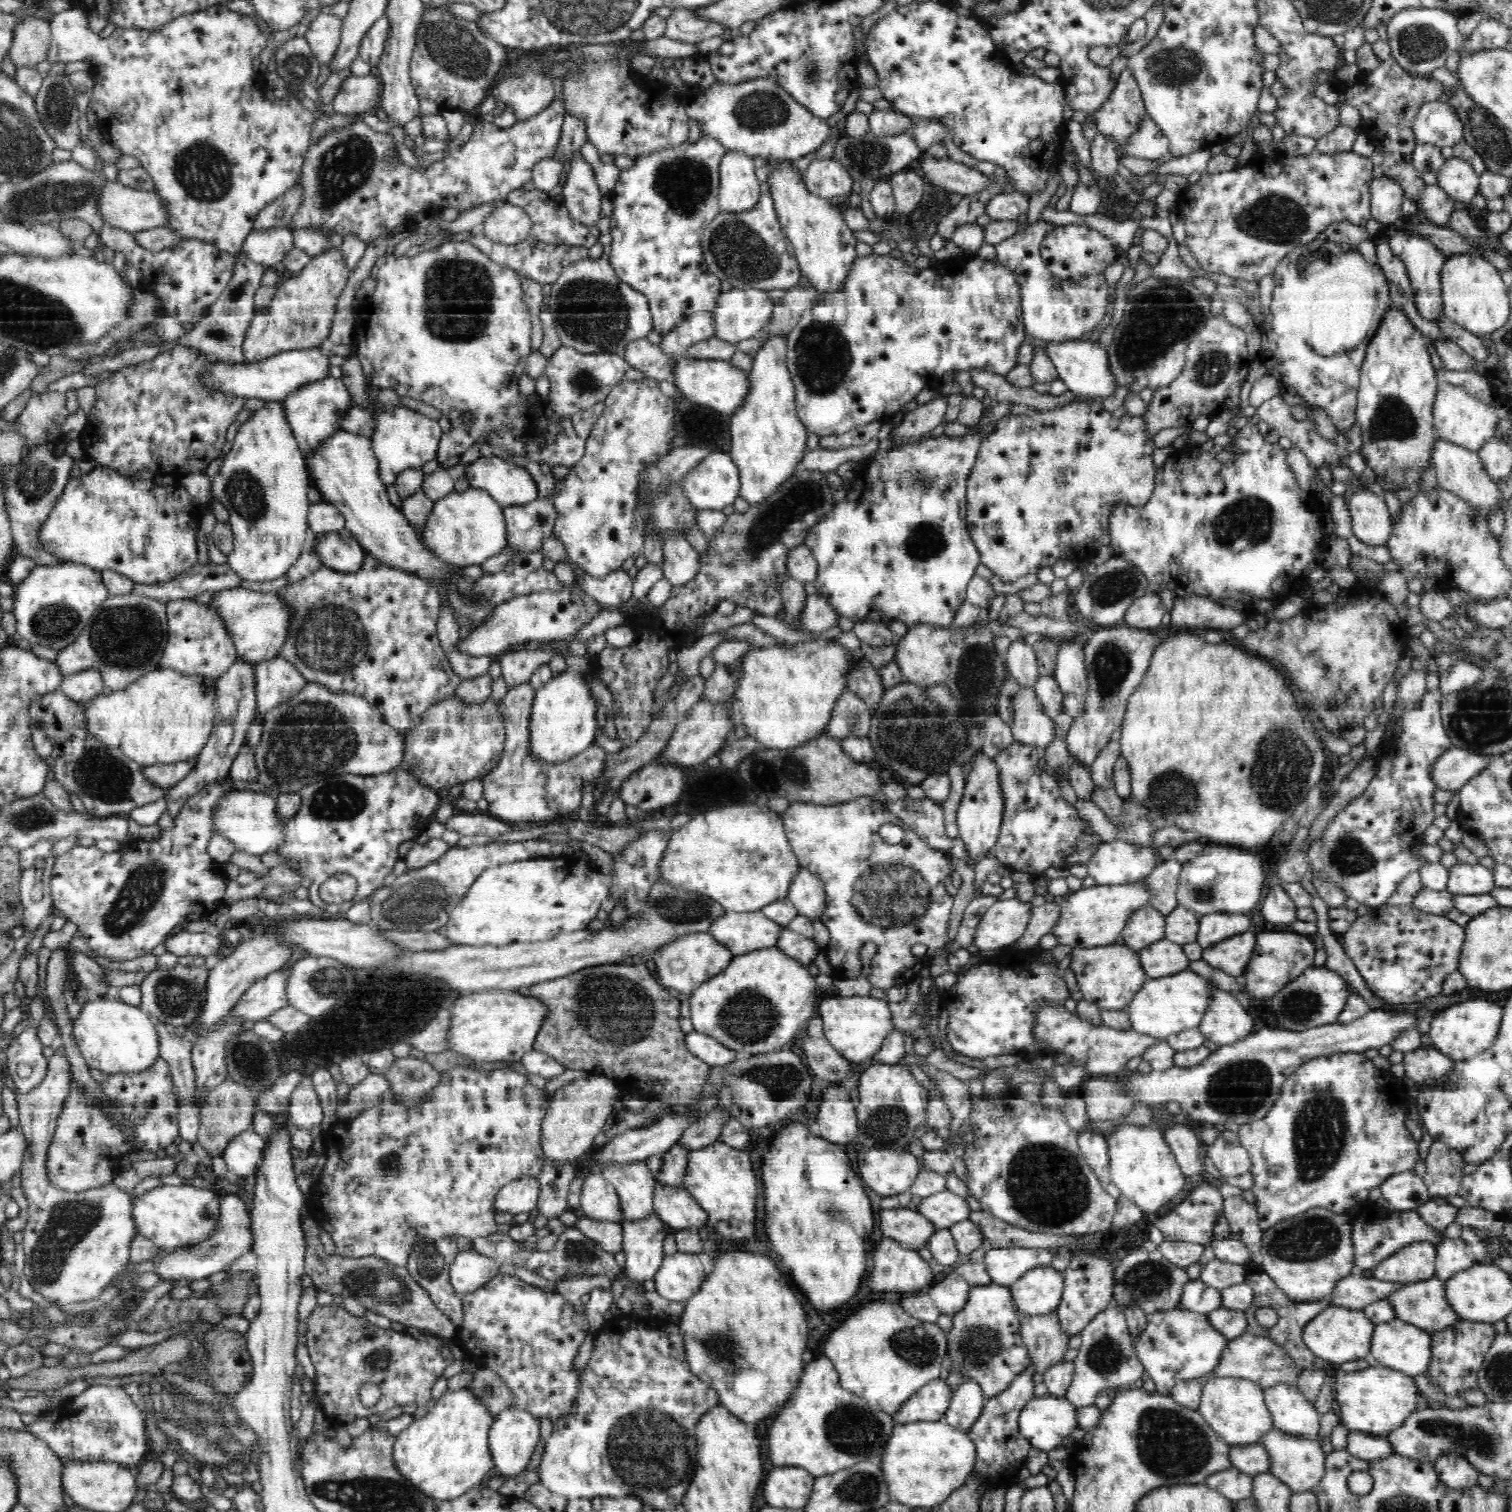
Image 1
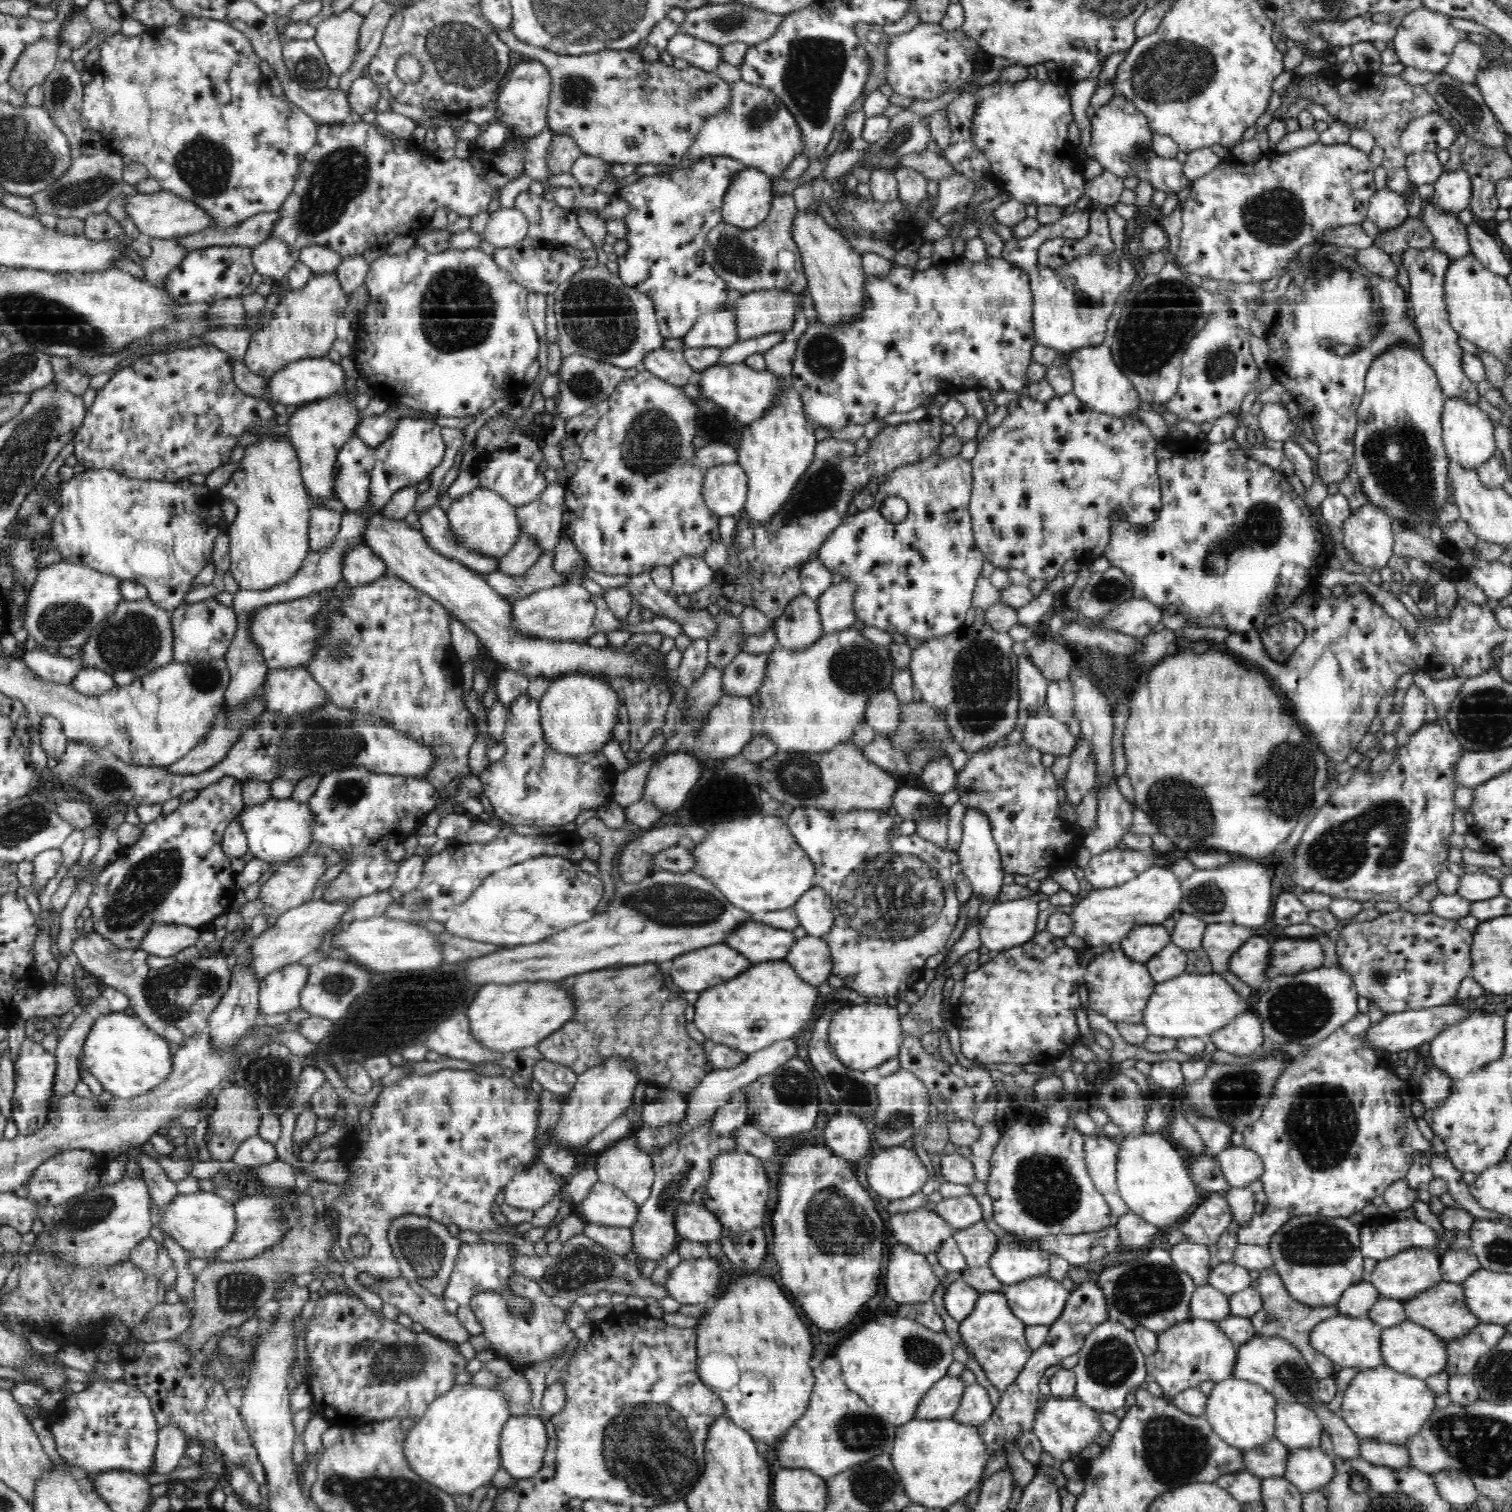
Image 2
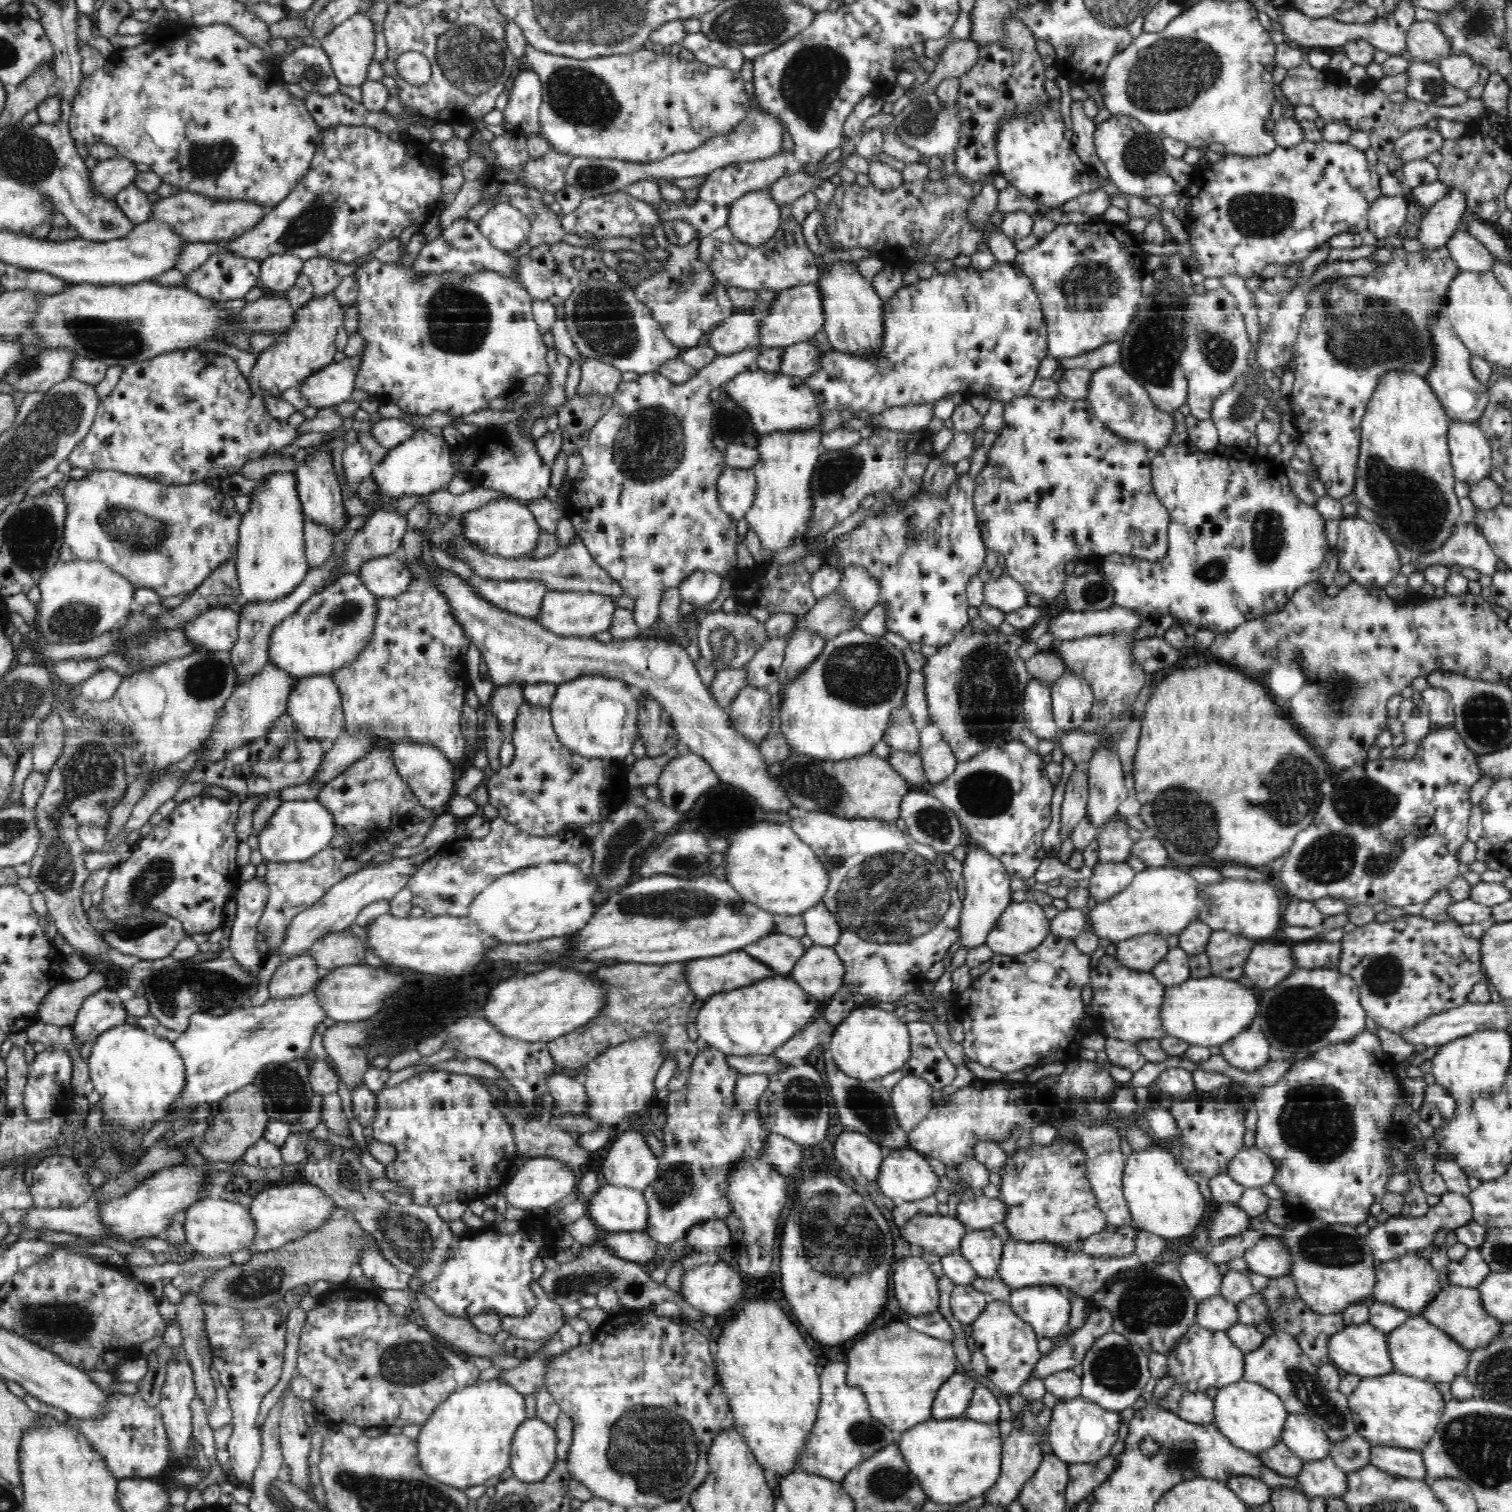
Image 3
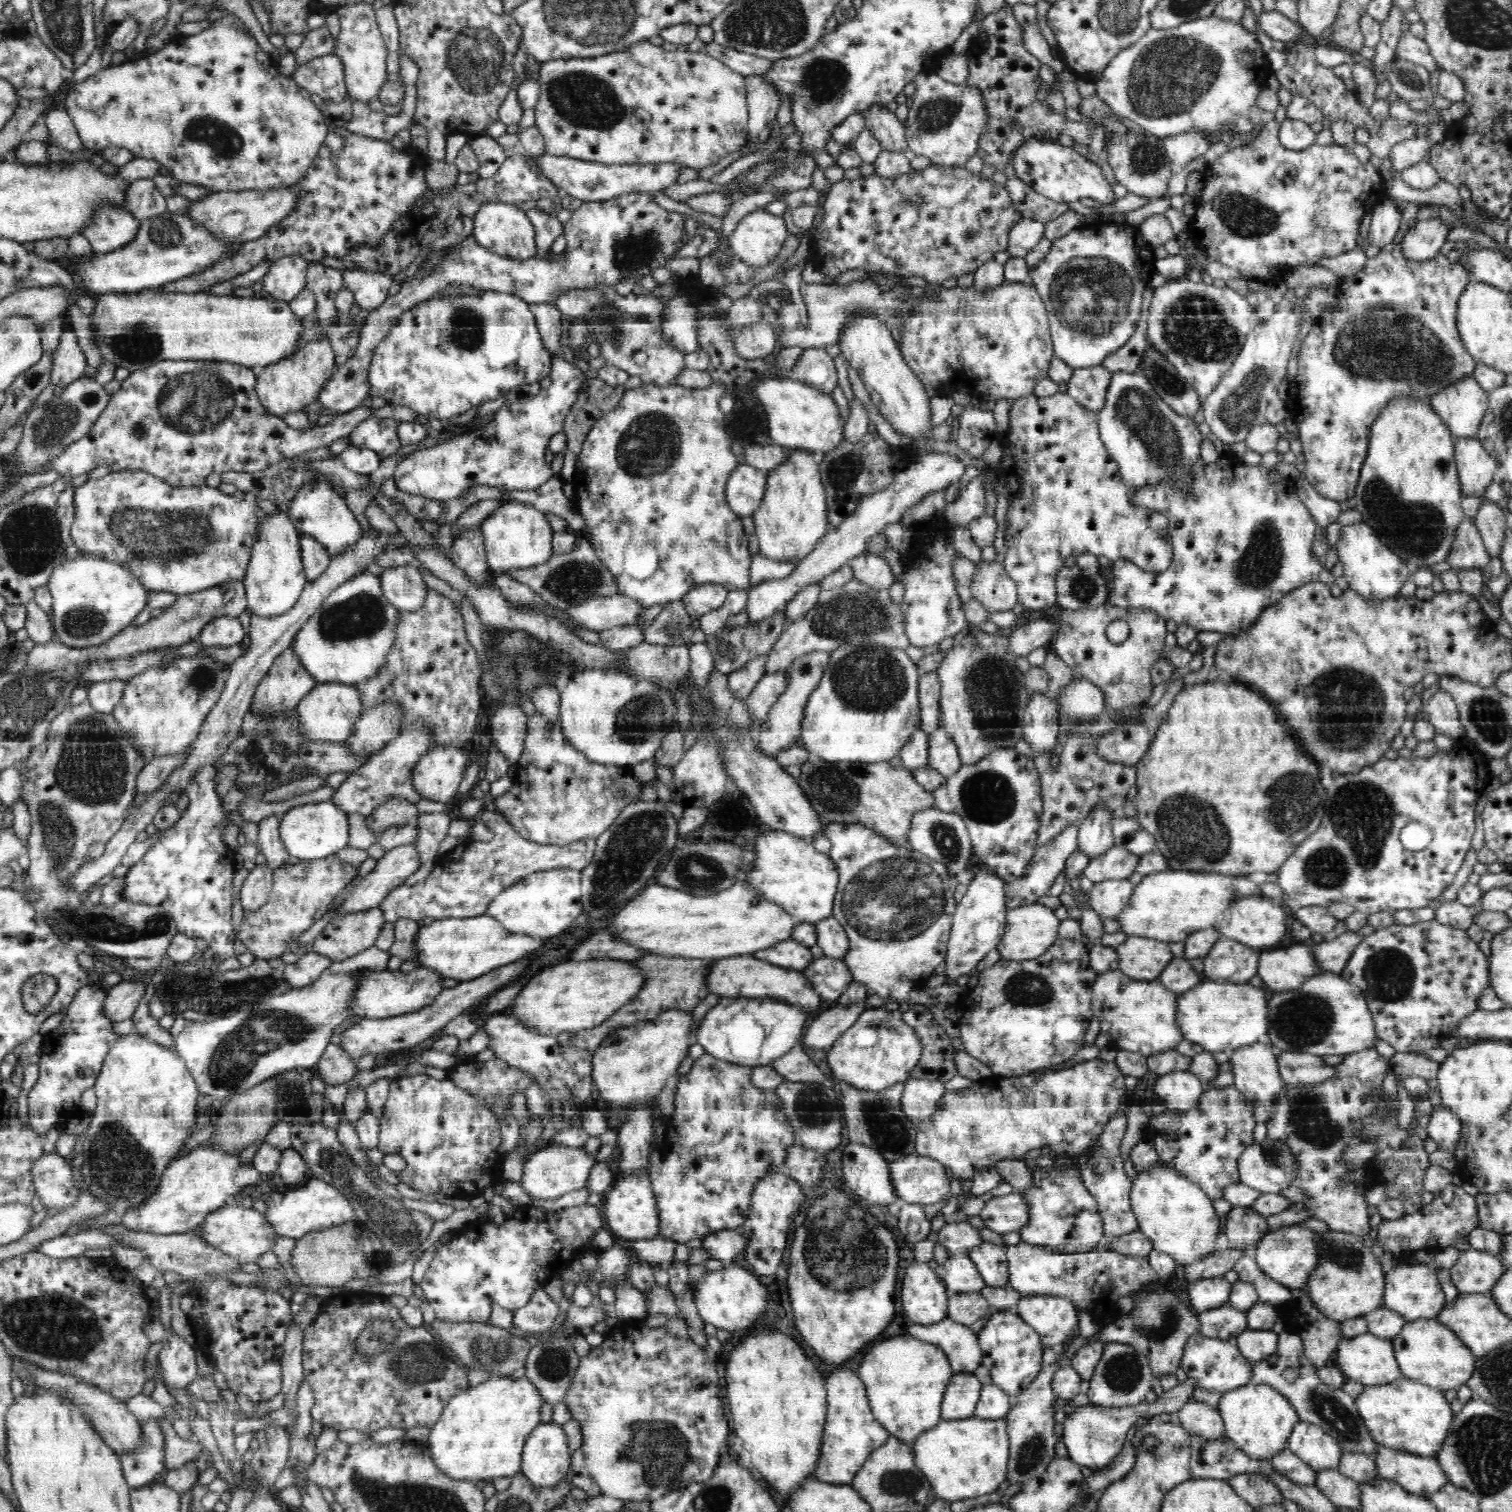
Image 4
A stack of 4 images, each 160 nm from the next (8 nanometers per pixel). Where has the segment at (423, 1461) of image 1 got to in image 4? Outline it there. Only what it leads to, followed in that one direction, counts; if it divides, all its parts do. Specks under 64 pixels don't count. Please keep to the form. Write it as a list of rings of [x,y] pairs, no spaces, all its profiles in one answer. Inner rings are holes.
[[[489,1376],[482,1384],[469,1385],[466,1390],[451,1398],[438,1422],[430,1428],[427,1447],[440,1472],[456,1480],[488,1480],[514,1476],[523,1466],[523,1448],[528,1436],[541,1423],[540,1407],[544,1402],[539,1389],[525,1376],[514,1379]]]

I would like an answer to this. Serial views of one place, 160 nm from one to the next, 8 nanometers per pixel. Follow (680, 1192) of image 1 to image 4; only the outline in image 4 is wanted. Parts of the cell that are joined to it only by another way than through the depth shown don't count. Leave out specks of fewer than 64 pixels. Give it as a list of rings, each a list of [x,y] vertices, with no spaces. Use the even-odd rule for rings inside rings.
[[[736,1229],[716,1231],[701,1241],[702,1248],[706,1250],[711,1259],[720,1260],[728,1265],[748,1246],[747,1238]]]

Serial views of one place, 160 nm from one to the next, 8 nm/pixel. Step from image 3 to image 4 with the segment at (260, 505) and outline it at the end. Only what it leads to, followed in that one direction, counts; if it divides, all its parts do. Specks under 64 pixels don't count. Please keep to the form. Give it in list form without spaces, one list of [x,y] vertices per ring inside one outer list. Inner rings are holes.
[[[284,511],[268,515],[258,532],[250,563],[242,580],[247,596],[247,608],[269,619],[286,614],[299,602],[301,592],[308,584],[300,556],[300,539]]]

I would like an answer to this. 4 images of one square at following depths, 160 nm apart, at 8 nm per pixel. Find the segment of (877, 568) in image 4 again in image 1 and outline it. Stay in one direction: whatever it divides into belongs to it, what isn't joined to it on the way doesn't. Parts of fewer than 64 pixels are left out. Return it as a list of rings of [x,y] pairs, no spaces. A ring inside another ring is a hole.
[[[806,595],[799,616],[799,630],[802,632],[824,632],[832,626],[837,626],[839,616],[838,611],[834,610],[821,595]]]

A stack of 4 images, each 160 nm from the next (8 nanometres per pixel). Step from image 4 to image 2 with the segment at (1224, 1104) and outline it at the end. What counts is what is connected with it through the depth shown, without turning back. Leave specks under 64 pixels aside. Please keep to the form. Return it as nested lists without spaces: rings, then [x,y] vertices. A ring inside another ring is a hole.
[[[1188,1112],[1186,1120],[1196,1127],[1204,1141],[1204,1152],[1201,1152],[1201,1156],[1216,1158],[1220,1152],[1232,1146],[1230,1136],[1233,1132],[1228,1122],[1216,1120],[1214,1117],[1204,1118],[1196,1112]]]

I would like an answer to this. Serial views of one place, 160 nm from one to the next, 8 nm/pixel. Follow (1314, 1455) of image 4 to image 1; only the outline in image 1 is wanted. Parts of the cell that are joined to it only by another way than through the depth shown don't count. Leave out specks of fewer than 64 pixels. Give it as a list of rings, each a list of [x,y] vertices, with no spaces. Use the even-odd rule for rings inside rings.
[[[1284,1383],[1263,1392],[1274,1428],[1293,1438],[1318,1439],[1321,1416],[1298,1387]]]

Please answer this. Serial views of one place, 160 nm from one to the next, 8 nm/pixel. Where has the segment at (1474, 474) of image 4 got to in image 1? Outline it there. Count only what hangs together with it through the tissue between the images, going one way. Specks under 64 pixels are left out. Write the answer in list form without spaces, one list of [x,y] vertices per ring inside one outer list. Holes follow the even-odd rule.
[[[1440,380],[1433,410],[1434,429],[1438,438],[1444,439],[1444,442],[1456,443],[1456,446],[1478,453],[1492,438],[1499,435],[1496,425],[1502,418],[1507,418],[1509,410],[1508,403],[1501,403],[1495,407],[1486,405],[1464,387]]]

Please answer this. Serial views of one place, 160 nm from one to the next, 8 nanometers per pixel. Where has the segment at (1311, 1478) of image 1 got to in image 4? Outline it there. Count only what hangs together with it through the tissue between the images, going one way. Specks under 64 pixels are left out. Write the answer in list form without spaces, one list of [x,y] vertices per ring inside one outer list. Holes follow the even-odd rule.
[[[1338,1470],[1317,1472],[1314,1486],[1321,1490],[1337,1507],[1358,1508],[1361,1506],[1362,1493],[1359,1484],[1344,1476]]]

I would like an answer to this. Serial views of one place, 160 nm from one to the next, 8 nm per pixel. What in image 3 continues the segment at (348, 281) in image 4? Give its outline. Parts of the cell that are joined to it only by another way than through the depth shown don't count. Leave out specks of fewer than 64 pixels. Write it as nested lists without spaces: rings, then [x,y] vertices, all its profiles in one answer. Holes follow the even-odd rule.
[[[376,259],[360,266],[354,273],[358,283],[358,296],[356,303],[358,308],[353,311],[358,317],[358,333],[366,341],[365,349],[361,358],[361,370],[358,378],[355,380],[355,388],[364,390],[374,396],[381,403],[394,403],[404,412],[413,415],[429,415],[434,411],[442,411],[453,417],[461,417],[465,414],[472,414],[490,408],[490,402],[497,399],[500,394],[511,392],[515,386],[520,385],[524,379],[535,375],[550,375],[550,366],[547,364],[548,348],[543,341],[543,333],[534,320],[532,312],[533,298],[519,284],[512,283],[502,275],[484,271],[471,278],[464,278],[460,275],[436,275],[428,278],[415,278],[412,275],[413,266],[406,268],[404,264],[383,264]]]

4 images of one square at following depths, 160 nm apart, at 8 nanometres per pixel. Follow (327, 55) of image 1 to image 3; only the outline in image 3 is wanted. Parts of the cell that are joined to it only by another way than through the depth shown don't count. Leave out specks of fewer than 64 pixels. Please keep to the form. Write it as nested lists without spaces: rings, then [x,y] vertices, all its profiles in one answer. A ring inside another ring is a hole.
[[[356,13],[344,20],[338,28],[325,34],[325,37],[318,42],[330,59],[334,76],[339,84],[345,87],[362,86],[366,82],[368,65],[374,59],[374,24],[367,13]]]

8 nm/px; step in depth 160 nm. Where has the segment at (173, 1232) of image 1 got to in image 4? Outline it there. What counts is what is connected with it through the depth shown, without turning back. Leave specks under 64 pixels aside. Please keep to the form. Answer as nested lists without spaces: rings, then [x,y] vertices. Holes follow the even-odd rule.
[[[235,1203],[224,1207],[208,1216],[205,1224],[200,1226],[200,1238],[225,1254],[236,1257],[240,1264],[256,1263],[261,1255],[272,1250],[276,1238],[275,1226],[267,1221],[265,1214],[260,1214],[254,1208],[244,1208]]]

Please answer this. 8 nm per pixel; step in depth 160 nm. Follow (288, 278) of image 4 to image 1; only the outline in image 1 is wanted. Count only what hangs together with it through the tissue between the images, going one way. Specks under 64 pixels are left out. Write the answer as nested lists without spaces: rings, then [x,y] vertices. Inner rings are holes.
[[[287,226],[270,230],[253,229],[244,240],[241,253],[262,267],[281,268],[283,260],[294,247],[293,232]]]

